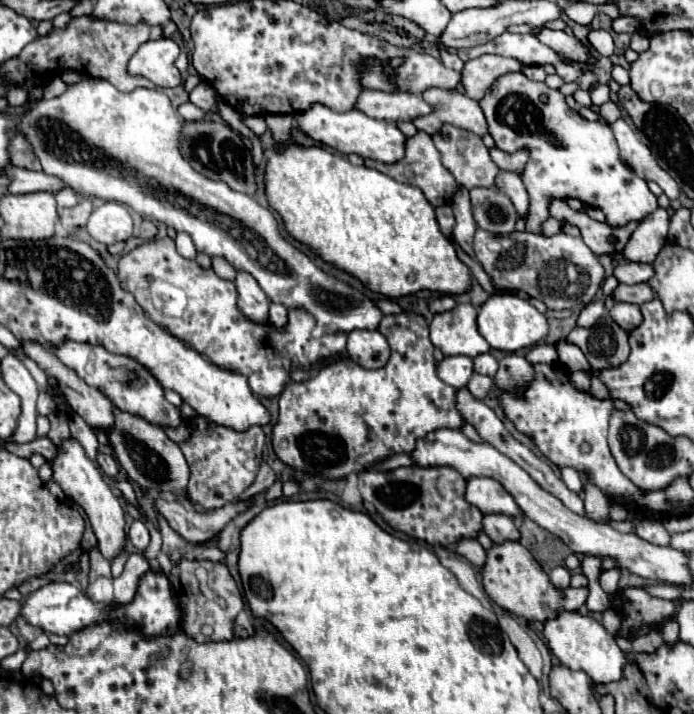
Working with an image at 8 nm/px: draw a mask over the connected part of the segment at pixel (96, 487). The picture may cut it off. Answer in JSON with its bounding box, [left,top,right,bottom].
[53,440,127,562]

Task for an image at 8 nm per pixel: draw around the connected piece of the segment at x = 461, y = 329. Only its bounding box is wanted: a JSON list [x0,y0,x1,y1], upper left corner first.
[431,304,489,358]

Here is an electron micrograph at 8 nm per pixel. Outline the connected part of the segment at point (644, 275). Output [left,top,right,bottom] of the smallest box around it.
[613,262,653,284]

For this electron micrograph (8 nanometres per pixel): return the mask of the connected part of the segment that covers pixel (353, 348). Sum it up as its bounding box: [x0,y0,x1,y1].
[347,330,389,370]

